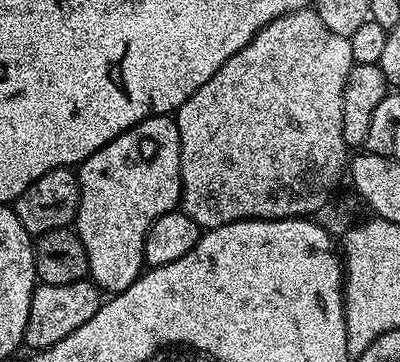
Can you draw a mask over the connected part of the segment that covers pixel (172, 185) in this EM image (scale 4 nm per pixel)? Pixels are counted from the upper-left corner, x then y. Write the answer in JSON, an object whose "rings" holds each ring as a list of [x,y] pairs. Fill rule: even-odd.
{"rings":[[[154,114],[152,118],[144,118],[139,124],[132,126],[127,132],[123,132],[119,136],[115,136],[115,140],[111,140],[107,144],[103,144],[103,148],[99,148],[95,152],[91,152],[91,156],[87,156],[75,170],[77,183],[79,184],[79,208],[75,219],[75,229],[79,240],[83,240],[83,248],[87,248],[87,260],[89,261],[89,278],[102,291],[108,292],[110,295],[123,292],[127,288],[131,288],[131,284],[135,284],[135,280],[146,269],[145,264],[145,237],[151,228],[151,224],[155,224],[155,220],[159,216],[163,216],[167,212],[178,209],[181,201],[181,141],[179,140],[179,128],[176,121],[172,117],[164,114]]]}

